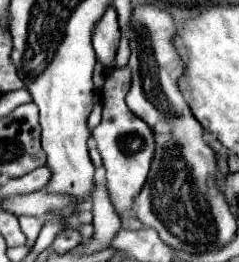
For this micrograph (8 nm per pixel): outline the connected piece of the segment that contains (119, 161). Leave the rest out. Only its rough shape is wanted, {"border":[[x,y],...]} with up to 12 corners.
{"border":[[116,67],[102,89],[92,131],[118,213],[146,183],[154,133],[124,97],[130,67]]}

